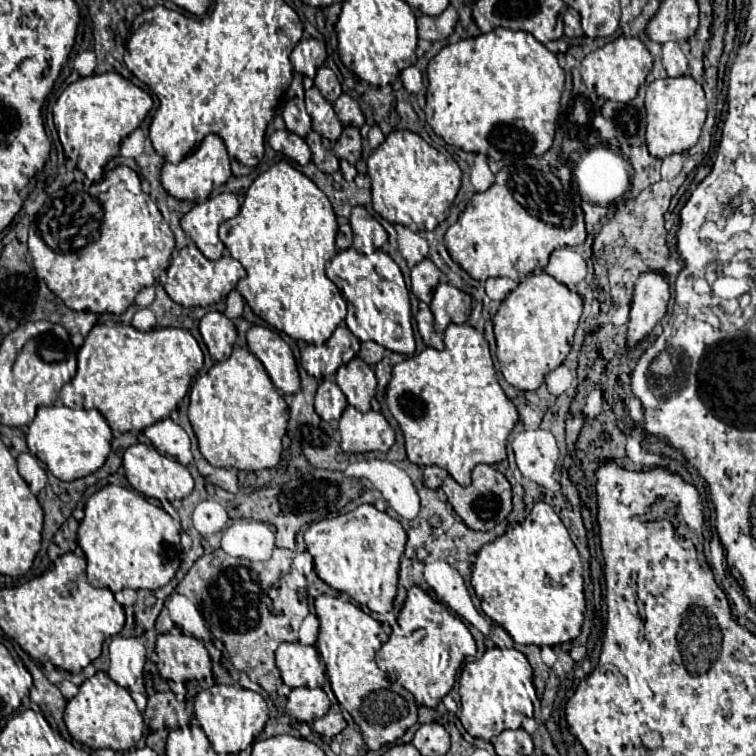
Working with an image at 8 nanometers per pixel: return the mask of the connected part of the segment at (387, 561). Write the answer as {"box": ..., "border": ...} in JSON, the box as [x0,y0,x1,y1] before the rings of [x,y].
{"box":[304,504,406,614],"border":[[[360,504],[348,514],[310,524],[304,532],[304,542],[314,558],[314,570],[320,580],[374,612],[386,614],[392,610],[400,556],[406,546],[406,530],[396,518],[376,510],[372,504]]]}

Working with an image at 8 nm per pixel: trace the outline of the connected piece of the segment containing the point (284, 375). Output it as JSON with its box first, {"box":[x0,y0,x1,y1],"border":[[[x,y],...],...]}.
{"box":[246,326,300,394],"border":[[[252,326],[246,332],[246,342],[250,352],[264,364],[276,388],[280,388],[284,394],[298,392],[300,376],[294,354],[276,330],[266,326]]]}

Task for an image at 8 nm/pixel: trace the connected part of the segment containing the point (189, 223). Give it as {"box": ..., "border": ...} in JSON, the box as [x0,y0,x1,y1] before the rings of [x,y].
{"box":[180,192,240,260],"border":[[[224,192],[196,204],[182,216],[180,224],[208,260],[218,260],[224,254],[224,244],[218,238],[218,228],[238,212],[240,202],[237,195]]]}

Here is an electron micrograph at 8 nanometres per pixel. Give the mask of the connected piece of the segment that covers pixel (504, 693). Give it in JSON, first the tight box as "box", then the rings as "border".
{"box":[460,648,536,740],"border":[[[508,648],[486,650],[482,658],[472,660],[462,668],[462,674],[460,674],[460,722],[470,736],[476,736],[482,740],[490,740],[492,736],[498,736],[506,728],[514,730],[522,724],[524,718],[533,717],[534,706],[530,697],[536,698],[534,689],[533,670],[522,652],[518,652],[514,648],[512,650],[508,650]]]}

